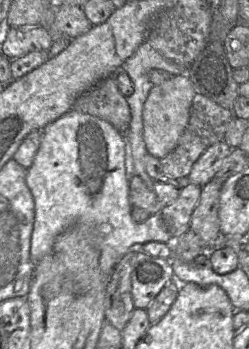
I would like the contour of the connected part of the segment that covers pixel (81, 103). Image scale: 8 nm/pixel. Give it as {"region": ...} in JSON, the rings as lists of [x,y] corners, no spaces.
{"region":[[[116,74],[79,96],[71,110],[107,121],[121,134],[127,133],[131,122],[130,108],[118,89]]]}

